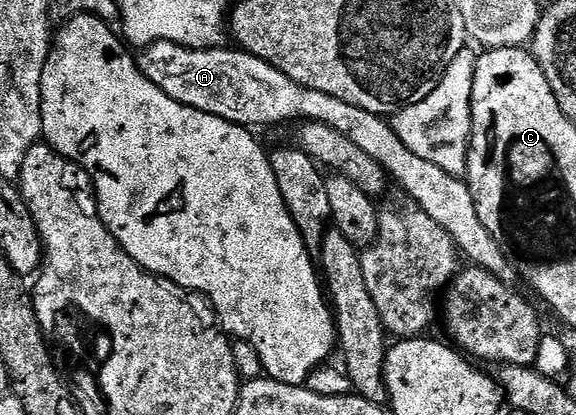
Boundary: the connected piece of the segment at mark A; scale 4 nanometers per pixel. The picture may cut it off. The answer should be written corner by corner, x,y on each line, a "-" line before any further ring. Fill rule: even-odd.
155,41
153,45
145,45
139,50
138,67
142,71
142,75
146,75
146,79
150,79
150,83
154,83
154,87
161,89
170,99
174,99
186,107
206,111
206,115
218,115
218,119
226,119
235,125
245,127
280,125
283,121
300,117
298,120
301,122
317,121
318,123
326,123
326,127
334,127
334,131
346,135
346,139
350,139
350,143
358,143
358,147
362,147
362,151
366,151
366,155
370,155
370,159
378,162
389,178
393,182
397,181
408,192
405,194
415,201
422,211
426,211
426,215
430,215
430,219
434,219
434,223
438,223
438,227
442,227
452,236
457,250
463,256
465,253
471,264
477,265
479,269
490,271
503,281
512,283
517,280
518,274
509,257
504,254
504,249
490,235
490,231
486,231
486,227
482,227
482,219
478,219
478,211
474,207
474,199
472,192
468,190
467,180
442,171
442,167
438,167
438,163
426,163
426,159
418,159
418,155
414,155
414,151
410,151
410,147
406,147
406,143
402,143
402,139
398,139
395,128
389,122
388,125
384,122
387,120
381,114
362,111
362,107
354,107
354,103
342,103
342,99
334,99
334,95
322,95
322,91
302,87
298,83
294,83
294,79
282,75
282,71
278,71
278,67
270,67
270,63
244,52
239,47
228,48
188,49
178,43

